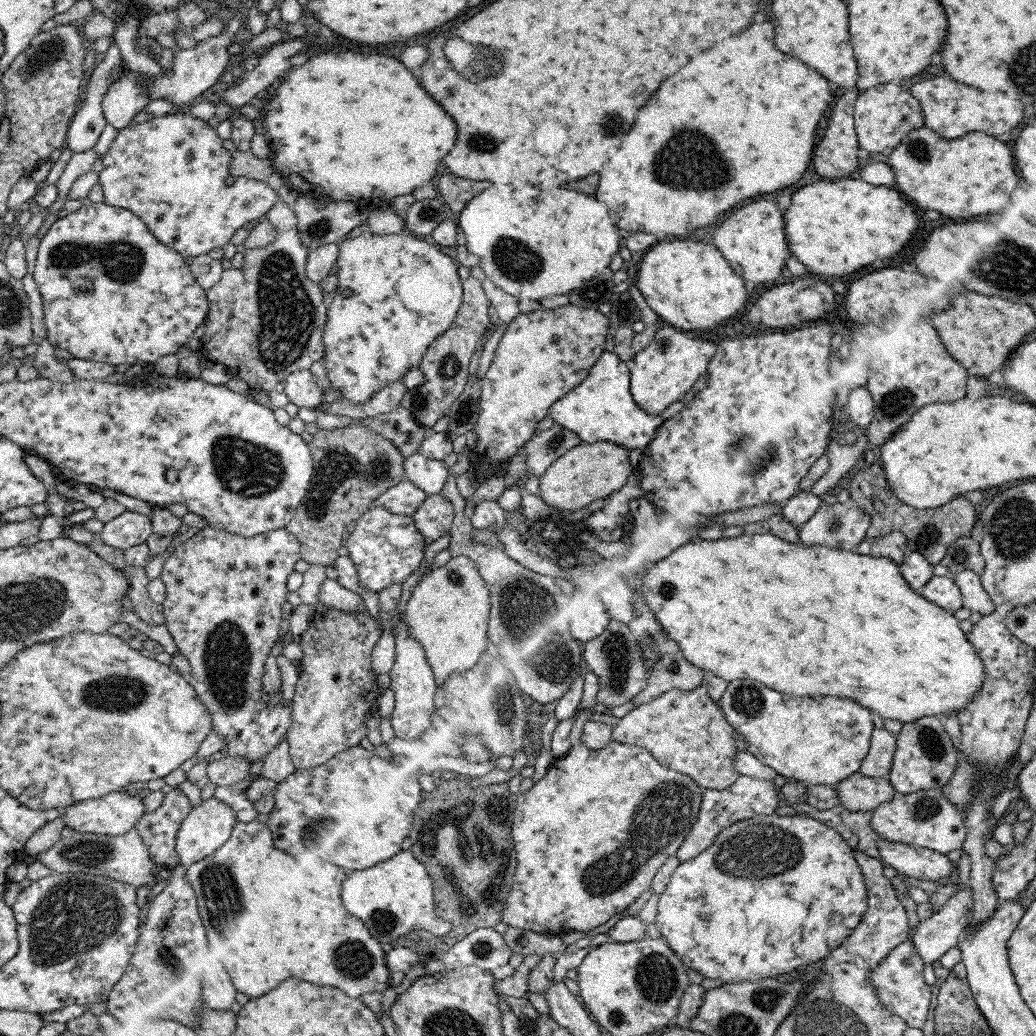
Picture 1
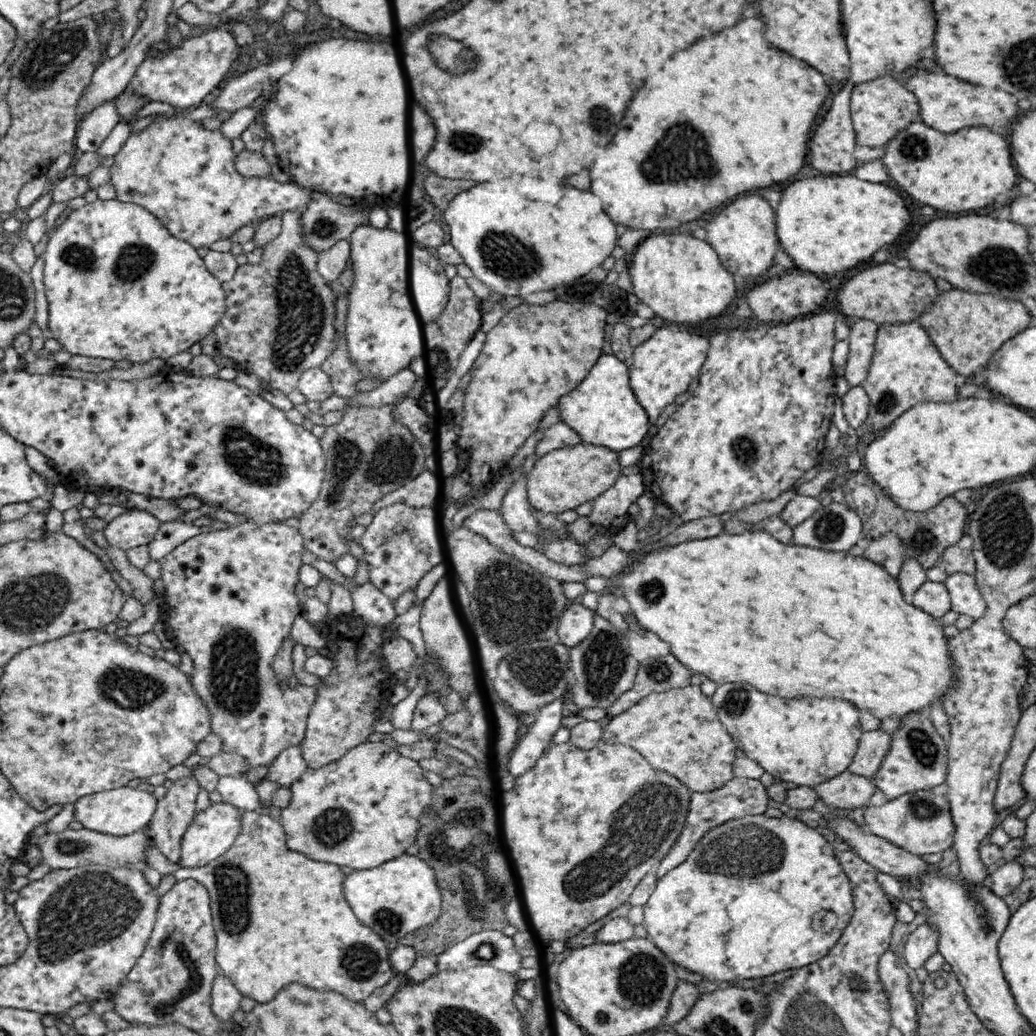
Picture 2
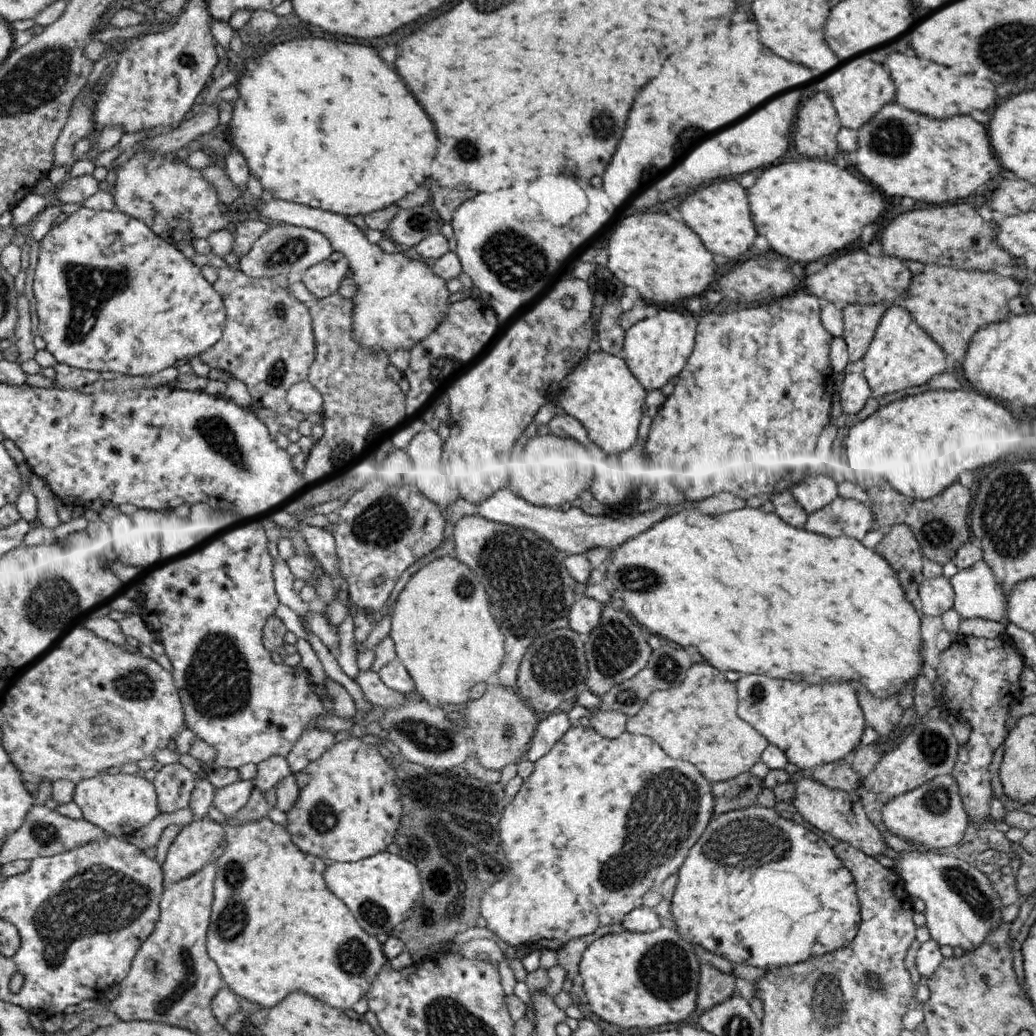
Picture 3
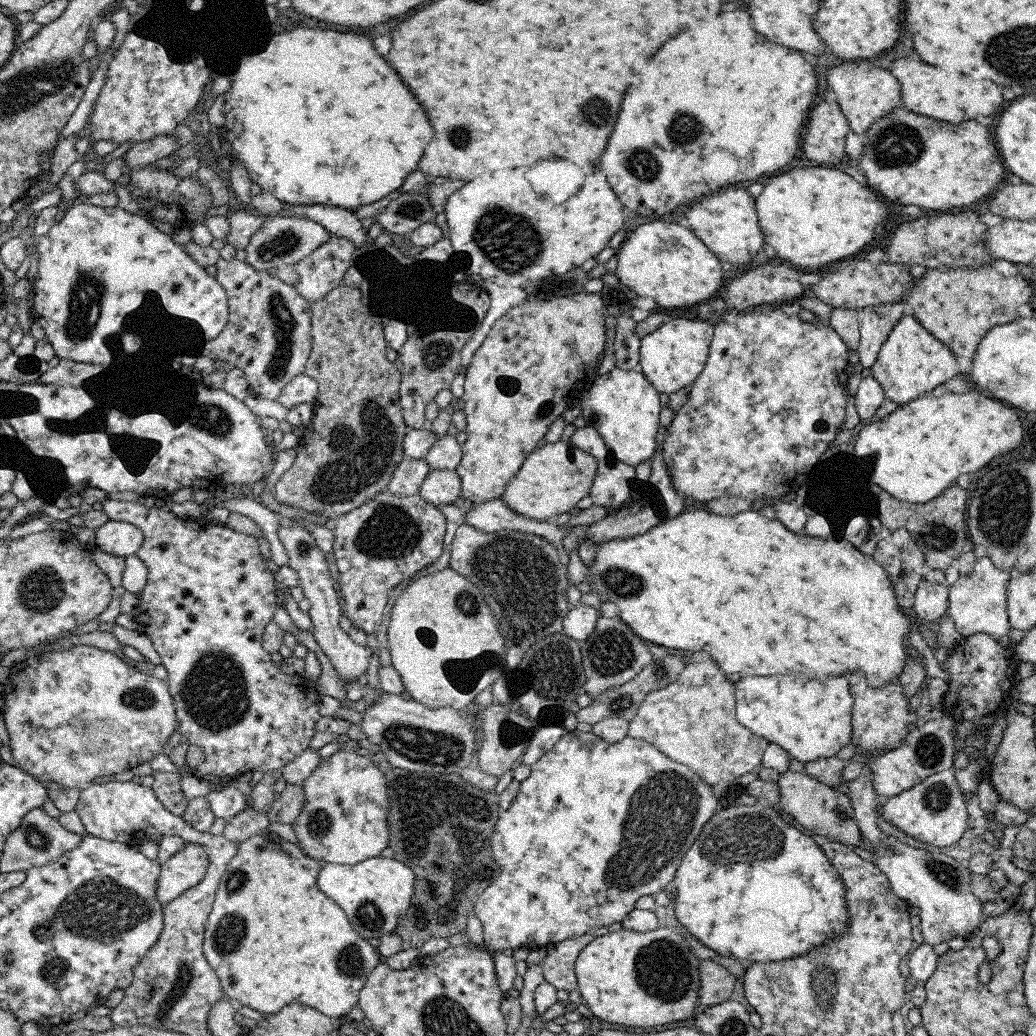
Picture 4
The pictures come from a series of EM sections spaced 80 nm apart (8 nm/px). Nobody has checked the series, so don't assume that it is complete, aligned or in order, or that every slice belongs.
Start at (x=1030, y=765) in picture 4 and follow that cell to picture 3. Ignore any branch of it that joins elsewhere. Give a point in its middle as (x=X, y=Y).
(x=1022, y=775)

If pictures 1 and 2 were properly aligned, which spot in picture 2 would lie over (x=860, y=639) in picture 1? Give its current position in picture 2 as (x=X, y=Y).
(x=852, y=643)

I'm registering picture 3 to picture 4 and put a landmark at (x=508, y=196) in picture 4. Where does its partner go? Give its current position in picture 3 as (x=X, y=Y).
(x=512, y=209)

